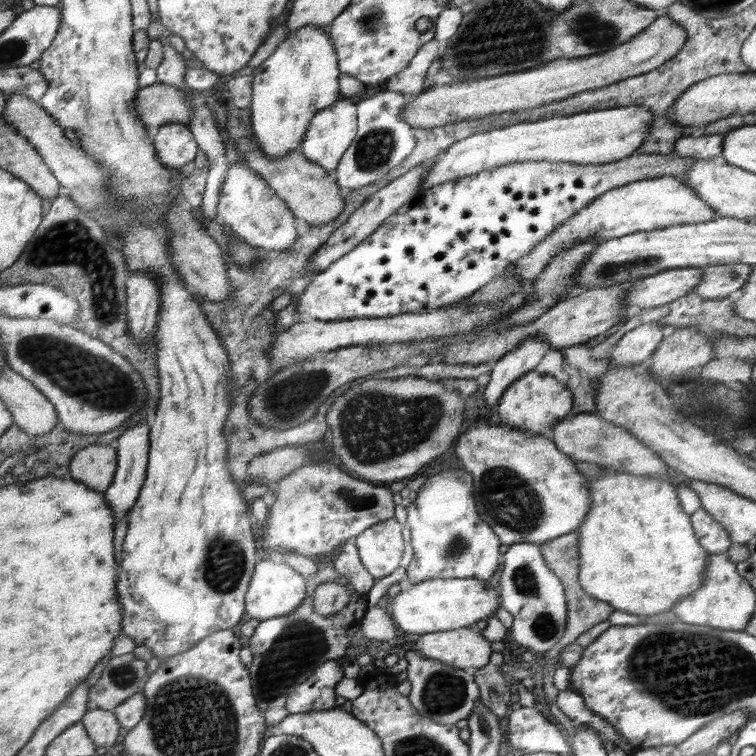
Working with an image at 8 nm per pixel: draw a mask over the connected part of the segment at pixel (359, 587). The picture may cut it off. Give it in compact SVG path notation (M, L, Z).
M355 539L346 541L340 554L333 562L333 567L340 573L342 580L350 582L356 592L366 594L374 586L374 578L358 558L360 551L355 544Z

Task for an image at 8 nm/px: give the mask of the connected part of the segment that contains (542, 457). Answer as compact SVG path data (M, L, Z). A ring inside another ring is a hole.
M480 419L473 426L469 427L462 436L458 437L458 442L455 444L454 452L456 452L456 458L462 462L462 466L468 470L468 472L474 472L473 489L474 492L478 492L478 508L482 508L482 520L486 520L486 524L494 524L494 528L498 528L498 536L502 536L502 544L506 544L512 547L520 543L528 544L542 544L549 543L549 540L557 539L559 536L568 535L569 532L576 531L584 523L585 516L589 514L590 507L592 507L593 501L590 496L589 488L587 487L588 478L580 476L576 472L576 466L566 453L563 453L561 449L554 444L546 434L531 435L510 427L508 425L499 424L492 425L490 422Z

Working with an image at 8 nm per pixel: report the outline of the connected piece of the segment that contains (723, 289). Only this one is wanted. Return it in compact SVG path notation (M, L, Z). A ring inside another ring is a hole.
M741 263L702 267L702 281L691 293L706 300L722 299L744 287L752 268Z

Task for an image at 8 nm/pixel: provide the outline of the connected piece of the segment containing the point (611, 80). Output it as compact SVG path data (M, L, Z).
M664 15L657 17L656 22L628 43L599 55L561 58L526 72L514 72L514 74L472 80L472 82L458 82L458 80L446 82L441 79L430 89L423 89L418 96L409 97L401 117L410 123L412 128L432 128L464 120L478 120L488 114L536 108L542 104L550 104L584 91L602 88L654 71L678 55L687 41L686 28L670 19L668 15Z

